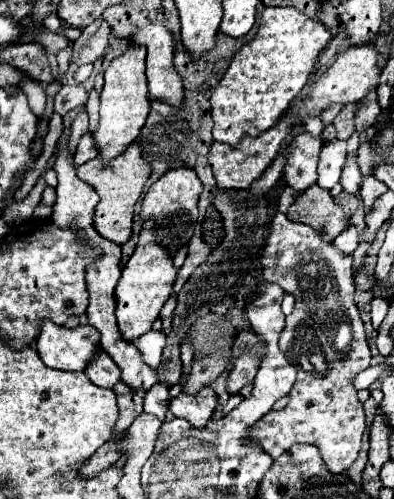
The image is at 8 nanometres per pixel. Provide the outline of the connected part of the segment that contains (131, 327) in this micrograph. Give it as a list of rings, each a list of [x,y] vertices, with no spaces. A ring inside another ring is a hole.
[[[144,222],[138,246],[126,266],[122,268],[122,276],[116,286],[116,318],[118,318],[118,328],[124,340],[132,342],[152,330],[154,320],[160,314],[160,308],[166,304],[166,300],[172,294],[172,284],[176,280],[176,270],[172,266],[172,258],[158,248],[158,242],[154,240],[154,222]]]

